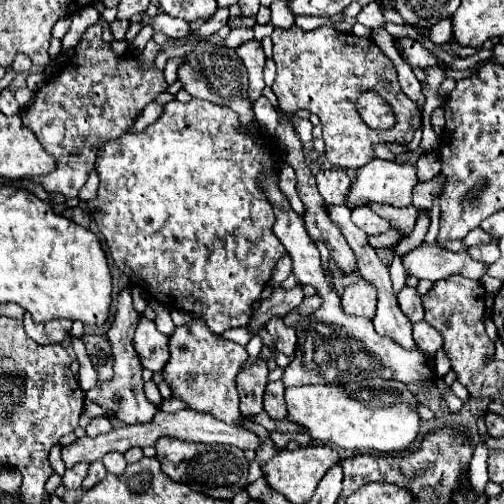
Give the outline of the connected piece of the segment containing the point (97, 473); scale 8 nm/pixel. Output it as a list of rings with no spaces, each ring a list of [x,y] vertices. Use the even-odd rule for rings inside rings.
[[[102,460],[92,462],[92,464],[90,464],[90,468],[88,468],[88,474],[86,474],[84,482],[82,482],[82,488],[84,488],[84,490],[90,490],[90,488],[92,488],[94,484],[98,484],[104,476],[106,476],[106,468],[104,468]]]

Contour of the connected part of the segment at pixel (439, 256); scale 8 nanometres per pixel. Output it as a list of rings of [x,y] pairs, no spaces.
[[[422,242],[420,246],[404,254],[402,264],[412,276],[426,278],[432,282],[454,274],[480,280],[486,272],[486,266],[480,262],[474,262],[466,250],[450,252],[440,248],[438,244],[426,244],[426,242]]]

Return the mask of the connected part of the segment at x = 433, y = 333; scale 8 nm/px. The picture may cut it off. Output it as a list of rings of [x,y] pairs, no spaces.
[[[420,320],[420,322],[414,324],[414,342],[428,356],[434,356],[442,348],[442,336],[440,336],[440,332],[436,328],[432,328],[424,320]]]

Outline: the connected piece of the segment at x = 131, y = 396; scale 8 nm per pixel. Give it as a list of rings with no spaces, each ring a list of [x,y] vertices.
[[[122,290],[118,296],[118,308],[114,314],[114,322],[110,324],[108,332],[106,332],[106,340],[110,342],[112,348],[112,358],[114,358],[114,378],[100,384],[98,390],[88,390],[84,392],[84,396],[88,396],[90,402],[102,406],[104,410],[110,410],[114,418],[118,418],[124,424],[146,424],[154,418],[154,414],[158,412],[158,406],[152,404],[146,396],[144,396],[144,380],[142,380],[142,364],[136,356],[136,350],[132,346],[132,338],[134,338],[134,330],[136,330],[136,322],[138,322],[138,312],[132,306],[132,296],[130,290]]]

